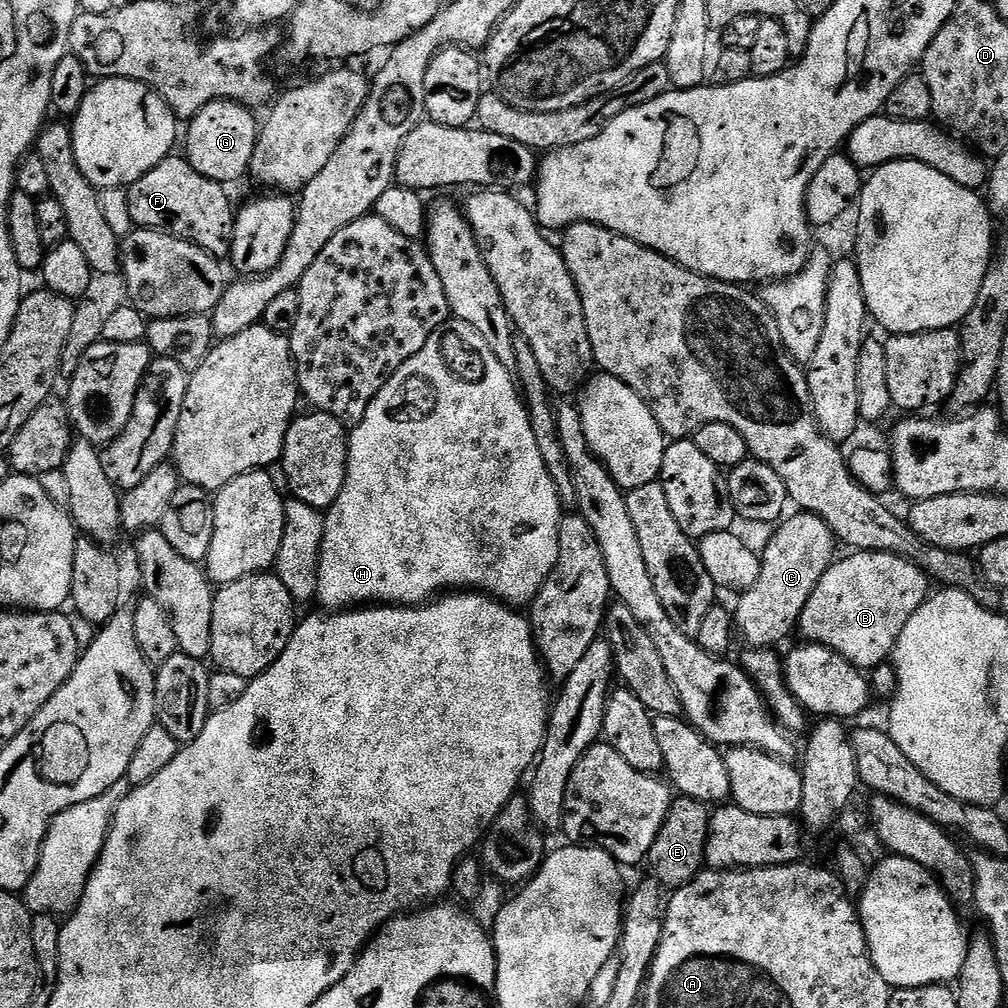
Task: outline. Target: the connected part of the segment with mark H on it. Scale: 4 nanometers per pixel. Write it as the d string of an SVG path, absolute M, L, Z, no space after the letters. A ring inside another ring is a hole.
M452 318L449 319L446 330L457 336L461 345L468 346L463 350L457 350L452 356L452 376L448 376L448 368L444 368L444 364L440 364L440 356L436 356L434 346L426 345L428 352L419 352L414 354L414 358L410 358L405 362L396 373L386 382L386 386L382 386L382 390L378 390L378 394L374 398L374 402L370 402L370 410L366 410L366 414L362 418L362 422L358 422L351 429L348 437L348 469L346 470L346 482L342 486L342 494L338 494L338 498L327 509L324 517L324 537L322 538L322 550L320 551L320 561L318 562L318 582L316 583L315 603L321 604L324 610L352 610L357 606L368 606L375 602L380 606L420 606L425 602L431 601L437 594L443 593L445 590L475 590L485 594L490 594L493 600L500 601L501 604L509 606L531 605L533 598L542 590L542 586L546 582L546 578L550 578L550 574L554 570L554 566L558 562L558 526L562 509L562 497L556 483L550 478L550 470L546 470L546 462L542 462L542 453L538 451L538 441L534 438L534 430L530 426L530 418L528 417L528 409L524 407L522 393L518 387L517 381L514 379L513 373L506 370L506 366L502 366L502 362L498 362L498 358L494 358L494 354L486 347L486 341L478 335L478 330L474 330L474 326L468 323ZM464 360L476 360L476 368L464 368ZM408 372L420 372L420 376L428 376L428 380L432 380L432 384L436 384L436 388L440 388L440 404L436 404L436 412L432 412L432 420L423 420L423 418L406 418L402 412L392 412L392 408L396 408L396 404L400 404L400 392L396 392L396 384L400 384L400 380L404 380L404 376L408 376Z

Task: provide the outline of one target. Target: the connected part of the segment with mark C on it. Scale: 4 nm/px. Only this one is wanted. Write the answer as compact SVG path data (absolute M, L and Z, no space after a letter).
M803 510L795 514L797 516L789 515L779 521L777 532L762 549L757 582L742 592L741 600L734 607L735 631L748 648L775 649L775 644L797 631L800 615L806 602L810 602L810 594L814 594L814 586L818 586L822 574L826 574L837 555L838 541L822 518Z

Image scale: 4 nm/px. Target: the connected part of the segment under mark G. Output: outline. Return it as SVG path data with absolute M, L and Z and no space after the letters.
M215 100L198 114L191 117L188 128L188 152L186 158L206 178L225 186L231 186L235 180L249 175L252 167L252 155L256 139L260 133L257 113L247 104L239 104L233 100Z

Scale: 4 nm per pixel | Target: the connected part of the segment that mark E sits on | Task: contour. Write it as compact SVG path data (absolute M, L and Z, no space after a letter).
M682 795L673 799L666 822L662 822L662 830L658 830L658 838L654 838L654 846L650 846L646 857L647 867L652 867L651 879L660 883L661 889L675 890L686 886L705 867L709 815L709 805L700 800Z

